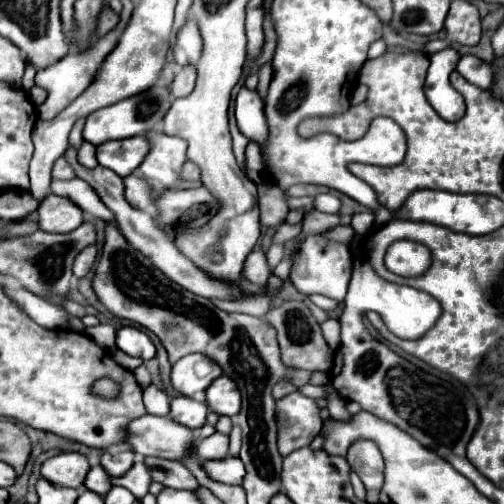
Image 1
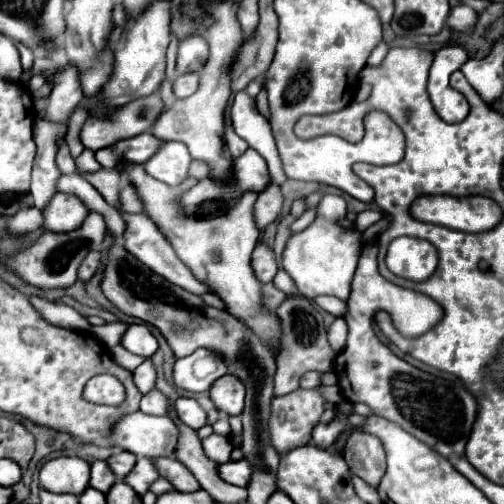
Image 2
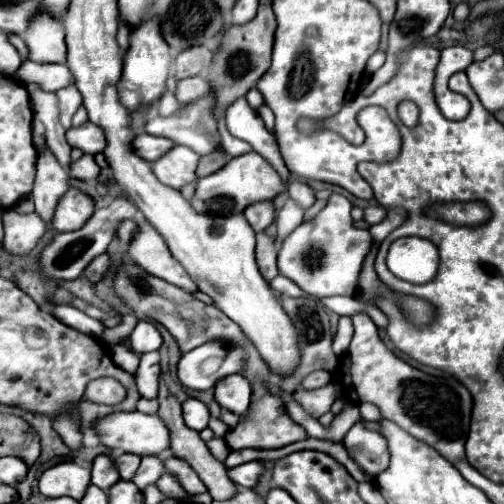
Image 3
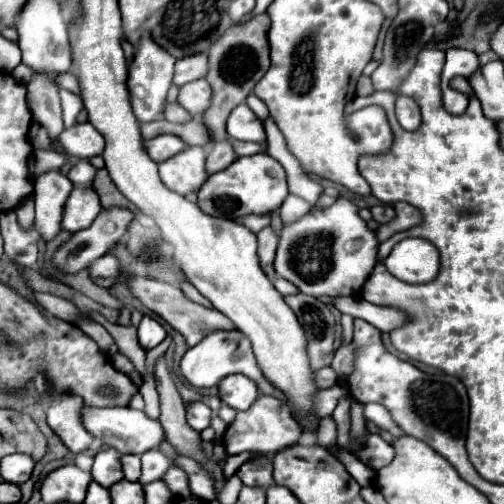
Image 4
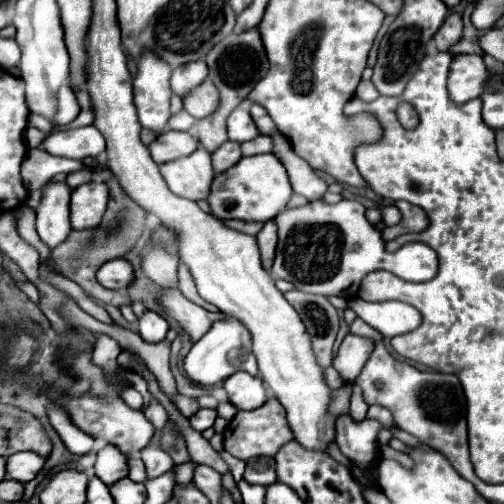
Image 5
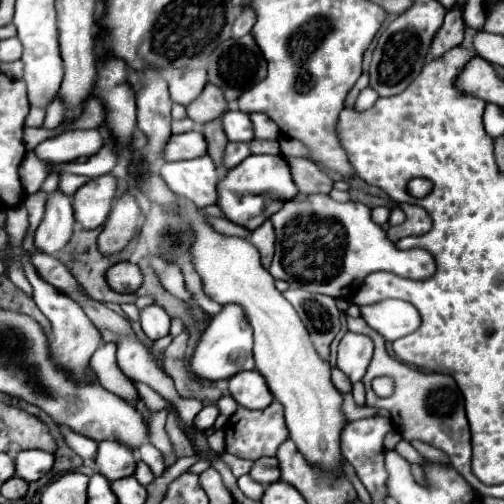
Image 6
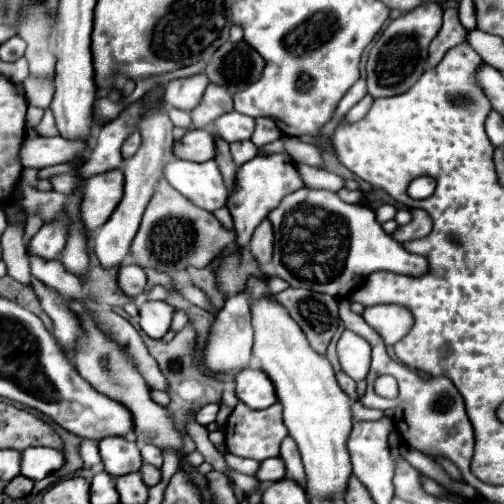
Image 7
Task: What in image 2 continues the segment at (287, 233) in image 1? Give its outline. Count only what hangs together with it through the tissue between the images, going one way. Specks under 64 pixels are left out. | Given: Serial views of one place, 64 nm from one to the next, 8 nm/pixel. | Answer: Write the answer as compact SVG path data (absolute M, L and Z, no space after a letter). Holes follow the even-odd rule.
M316 206L314 208L308 208L294 224L292 224L292 232L298 232L298 230L304 230L308 224L312 224L312 220L316 218Z

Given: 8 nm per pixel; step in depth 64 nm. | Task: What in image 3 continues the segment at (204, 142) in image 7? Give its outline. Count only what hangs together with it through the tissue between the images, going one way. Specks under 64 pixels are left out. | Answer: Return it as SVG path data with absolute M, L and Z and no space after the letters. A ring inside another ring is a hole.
M140 134L136 136L136 150L140 156L144 156L148 162L158 160L164 156L168 150L172 150L176 144L164 136L150 136L150 134Z

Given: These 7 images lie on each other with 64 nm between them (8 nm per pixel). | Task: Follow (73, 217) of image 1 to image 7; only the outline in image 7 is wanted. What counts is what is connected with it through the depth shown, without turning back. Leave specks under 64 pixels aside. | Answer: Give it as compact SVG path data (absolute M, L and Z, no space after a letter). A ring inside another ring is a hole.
M120 168L96 174L86 180L82 216L88 230L100 228L116 210L124 194L124 172Z

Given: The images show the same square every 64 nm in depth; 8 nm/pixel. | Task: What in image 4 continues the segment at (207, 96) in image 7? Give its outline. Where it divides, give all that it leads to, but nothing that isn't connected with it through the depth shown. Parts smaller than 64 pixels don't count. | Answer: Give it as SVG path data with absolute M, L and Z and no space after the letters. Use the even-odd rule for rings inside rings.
M196 80L180 88L178 104L186 108L192 116L202 116L210 108L210 100L212 100L212 88L206 80Z

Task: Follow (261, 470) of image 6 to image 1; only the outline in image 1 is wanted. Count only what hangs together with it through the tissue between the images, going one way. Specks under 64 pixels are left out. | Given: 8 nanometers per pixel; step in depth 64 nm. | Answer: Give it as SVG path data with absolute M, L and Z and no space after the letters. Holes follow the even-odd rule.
M226 458L226 460L206 460L204 470L218 482L224 484L242 484L244 480L244 464L240 458Z

